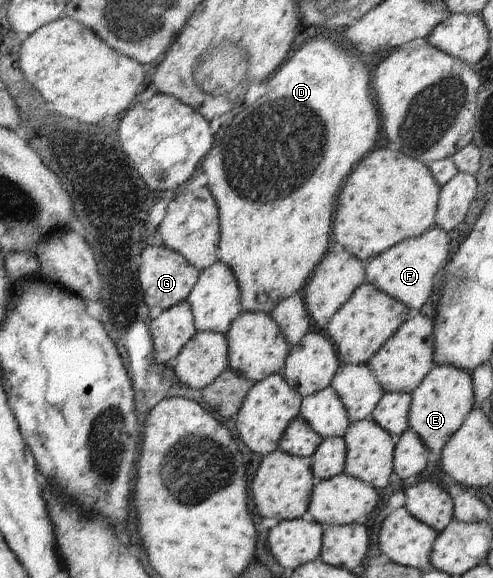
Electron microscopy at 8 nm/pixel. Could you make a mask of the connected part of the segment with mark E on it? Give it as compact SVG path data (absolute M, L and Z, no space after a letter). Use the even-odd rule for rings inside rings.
M435 364L411 395L409 428L420 437L428 452L441 454L448 440L476 406L471 373L454 366Z

